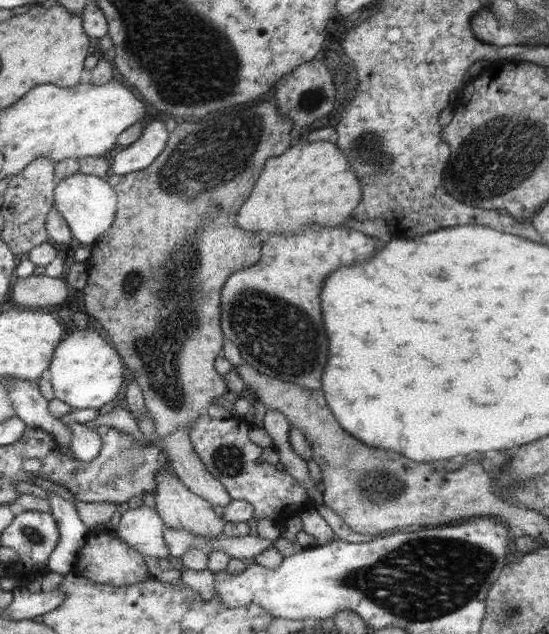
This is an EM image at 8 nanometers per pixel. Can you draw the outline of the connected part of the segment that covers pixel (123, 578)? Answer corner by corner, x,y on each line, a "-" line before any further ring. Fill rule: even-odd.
104,530
93,531
88,535
86,547
78,560
74,562
74,569
71,572
98,584
117,587
132,586
134,583
141,583
150,578
144,561
137,558
135,551

